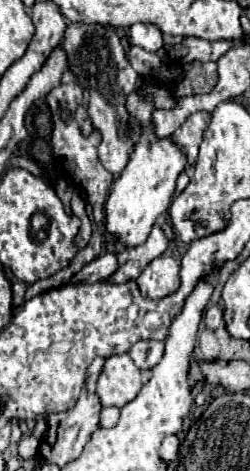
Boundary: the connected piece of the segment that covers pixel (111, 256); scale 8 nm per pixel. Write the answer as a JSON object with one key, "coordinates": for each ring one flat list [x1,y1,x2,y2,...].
{"coordinates":[[105,253,97,259,93,259,89,265,85,265,77,275,73,275,71,283,75,281,85,281,85,283,91,283,91,281,101,281,101,279,109,279,111,275,115,275,119,269,119,261,117,261,117,255,115,253]]}

